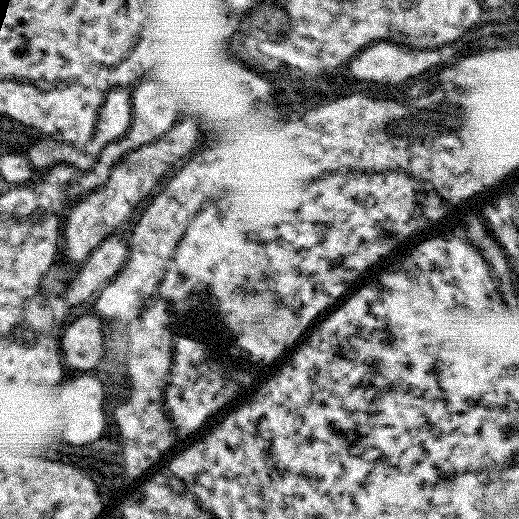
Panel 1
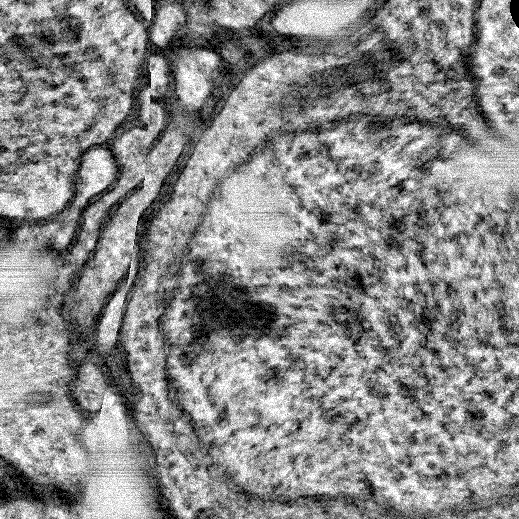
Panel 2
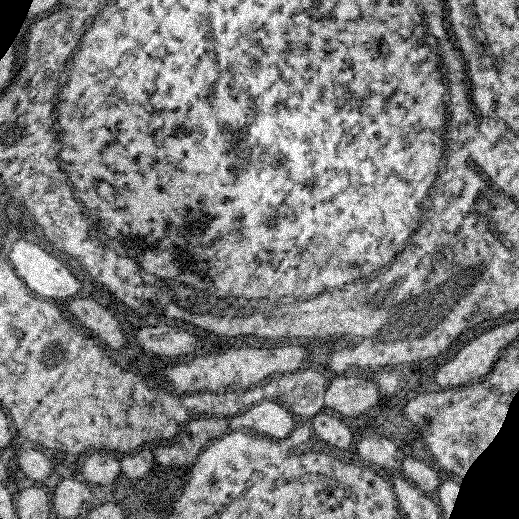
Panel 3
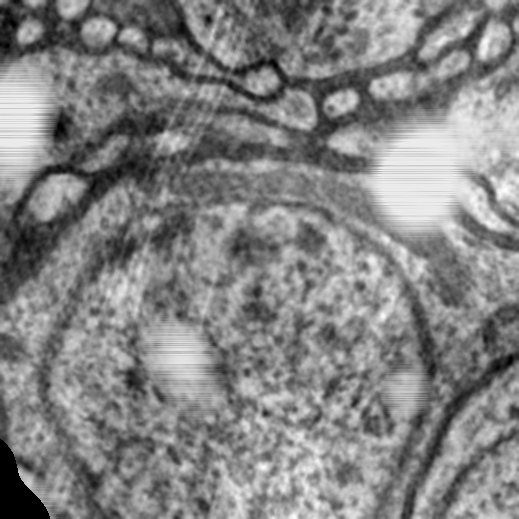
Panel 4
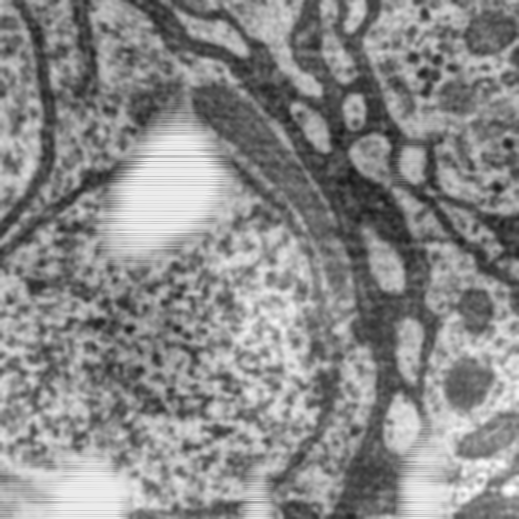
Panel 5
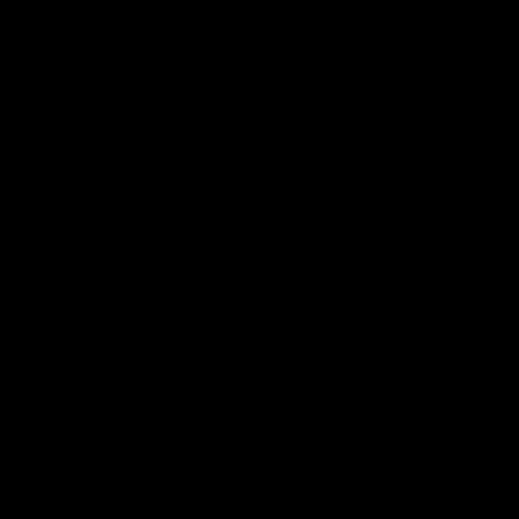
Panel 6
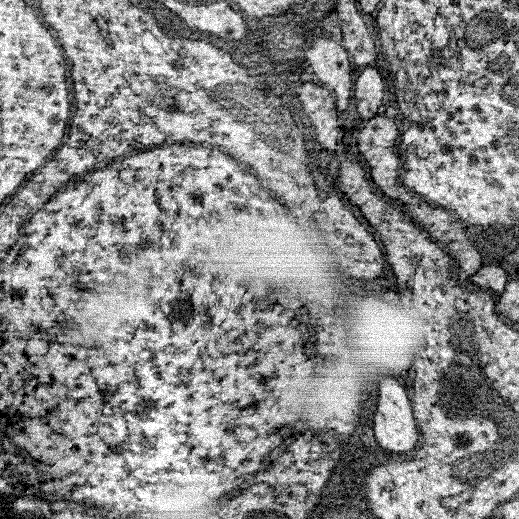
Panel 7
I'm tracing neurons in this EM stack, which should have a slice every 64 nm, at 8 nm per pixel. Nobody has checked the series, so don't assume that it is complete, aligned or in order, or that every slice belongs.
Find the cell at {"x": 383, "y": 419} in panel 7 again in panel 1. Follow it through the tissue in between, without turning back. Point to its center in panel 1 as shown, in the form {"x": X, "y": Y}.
{"x": 79, "y": 401}

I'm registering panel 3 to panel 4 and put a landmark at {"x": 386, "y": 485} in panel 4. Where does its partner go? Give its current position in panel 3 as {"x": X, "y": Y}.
{"x": 422, "y": 45}

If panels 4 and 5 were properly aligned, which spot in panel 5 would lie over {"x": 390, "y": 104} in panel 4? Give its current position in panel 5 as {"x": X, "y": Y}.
{"x": 329, "y": 74}

